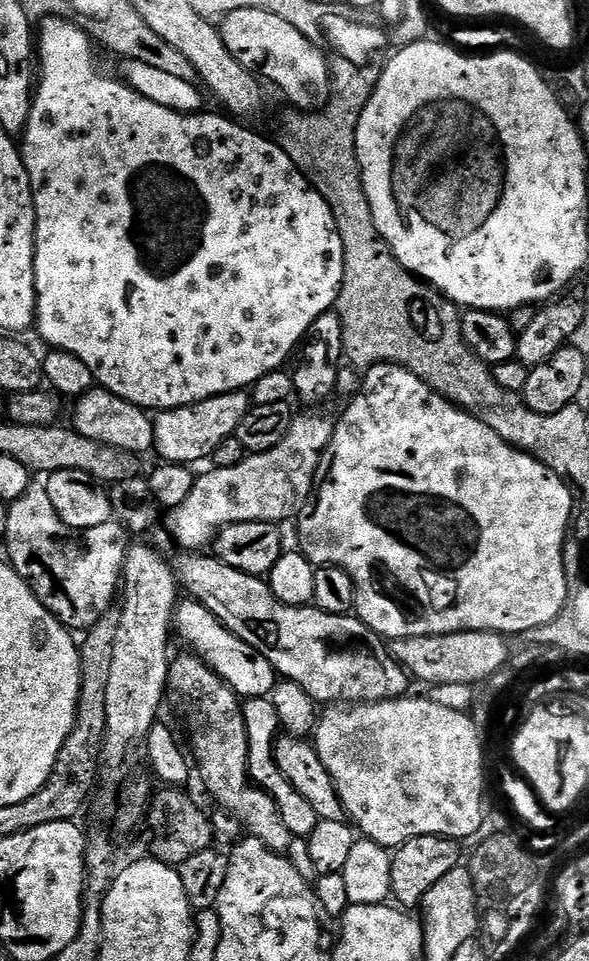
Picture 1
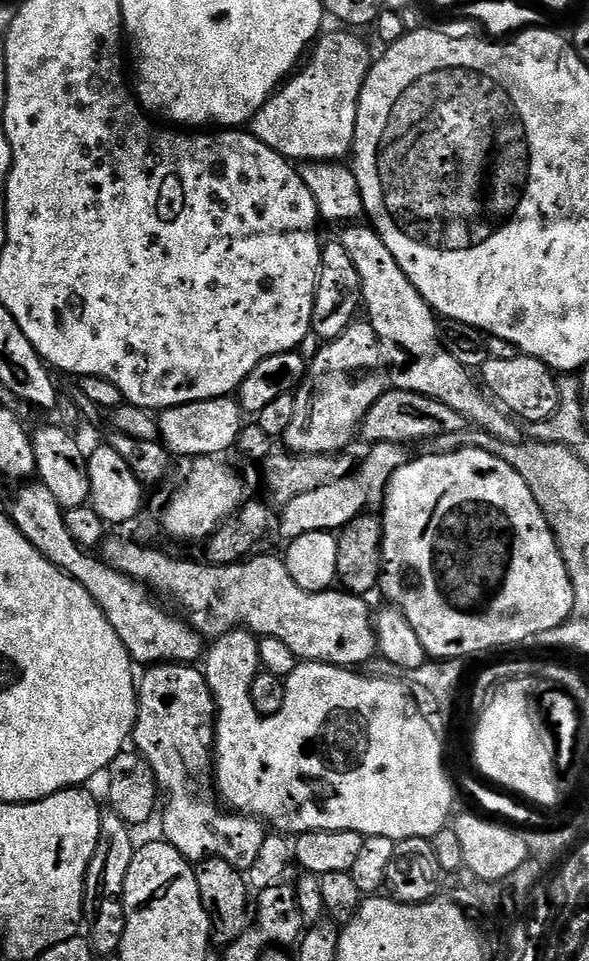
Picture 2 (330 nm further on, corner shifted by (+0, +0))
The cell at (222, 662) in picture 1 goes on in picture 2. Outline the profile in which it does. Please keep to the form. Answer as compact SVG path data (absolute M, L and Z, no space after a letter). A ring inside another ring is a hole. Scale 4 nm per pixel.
M24 482L13 488L16 489L6 505L12 525L28 539L34 550L38 550L38 554L74 578L74 582L78 582L78 586L82 586L82 590L94 598L110 626L114 626L114 634L118 634L122 646L126 646L128 655L137 665L151 666L165 662L195 665L205 655L205 637L187 620L179 615L171 616L145 585L114 570L99 555L86 550L74 542L74 538L70 538L70 530L64 521L65 509L61 508L58 498L54 498L54 494L50 494L44 484Z

